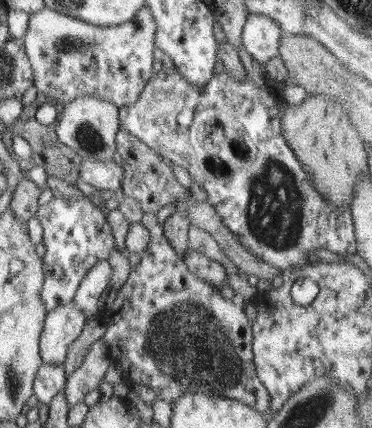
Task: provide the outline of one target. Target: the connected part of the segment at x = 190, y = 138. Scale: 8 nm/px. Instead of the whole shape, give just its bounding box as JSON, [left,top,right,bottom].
[119,68,356,271]

